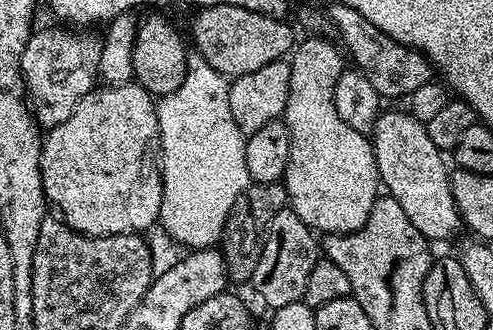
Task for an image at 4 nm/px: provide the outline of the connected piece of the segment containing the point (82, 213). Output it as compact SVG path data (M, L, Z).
M135 81L121 86L107 84L86 95L62 120L43 135L40 147L40 171L45 199L57 206L59 217L72 230L89 238L105 238L115 234L140 234L157 225L162 208L162 176L160 175L160 125L153 95Z

